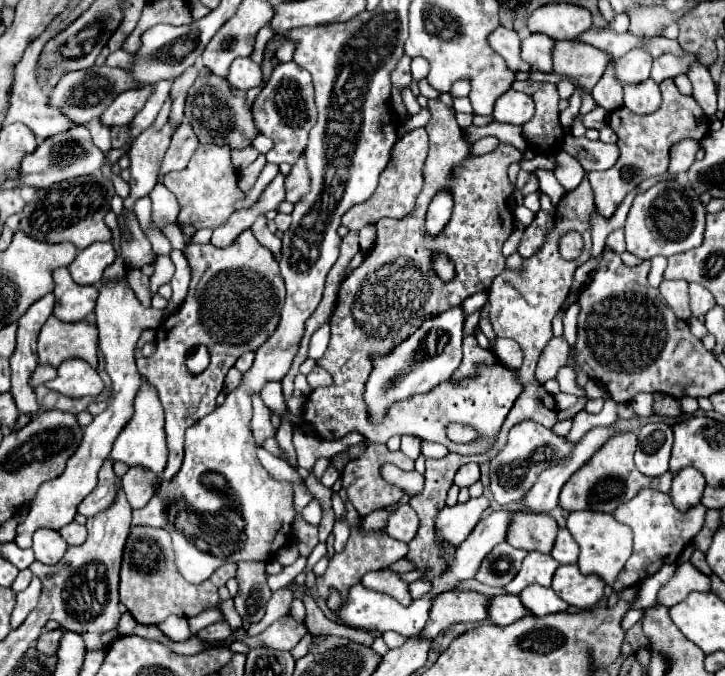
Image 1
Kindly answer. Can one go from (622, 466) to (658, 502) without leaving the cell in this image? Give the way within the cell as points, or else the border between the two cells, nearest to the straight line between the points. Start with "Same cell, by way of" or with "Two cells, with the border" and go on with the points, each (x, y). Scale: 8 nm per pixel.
Two cells, with the border (613, 514), (619, 505), (623, 505), (623, 503), (627, 503), (627, 501), (636, 497), (640, 490), (649, 488), (669, 494)

